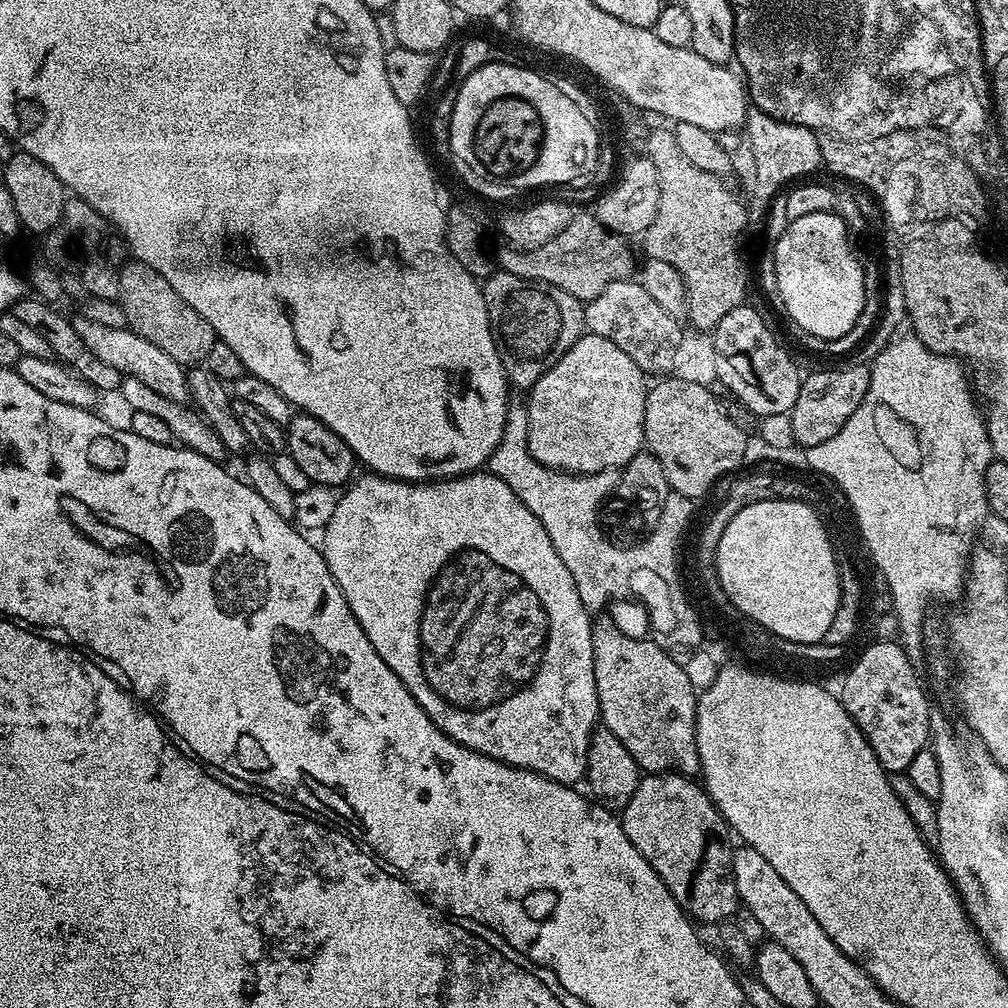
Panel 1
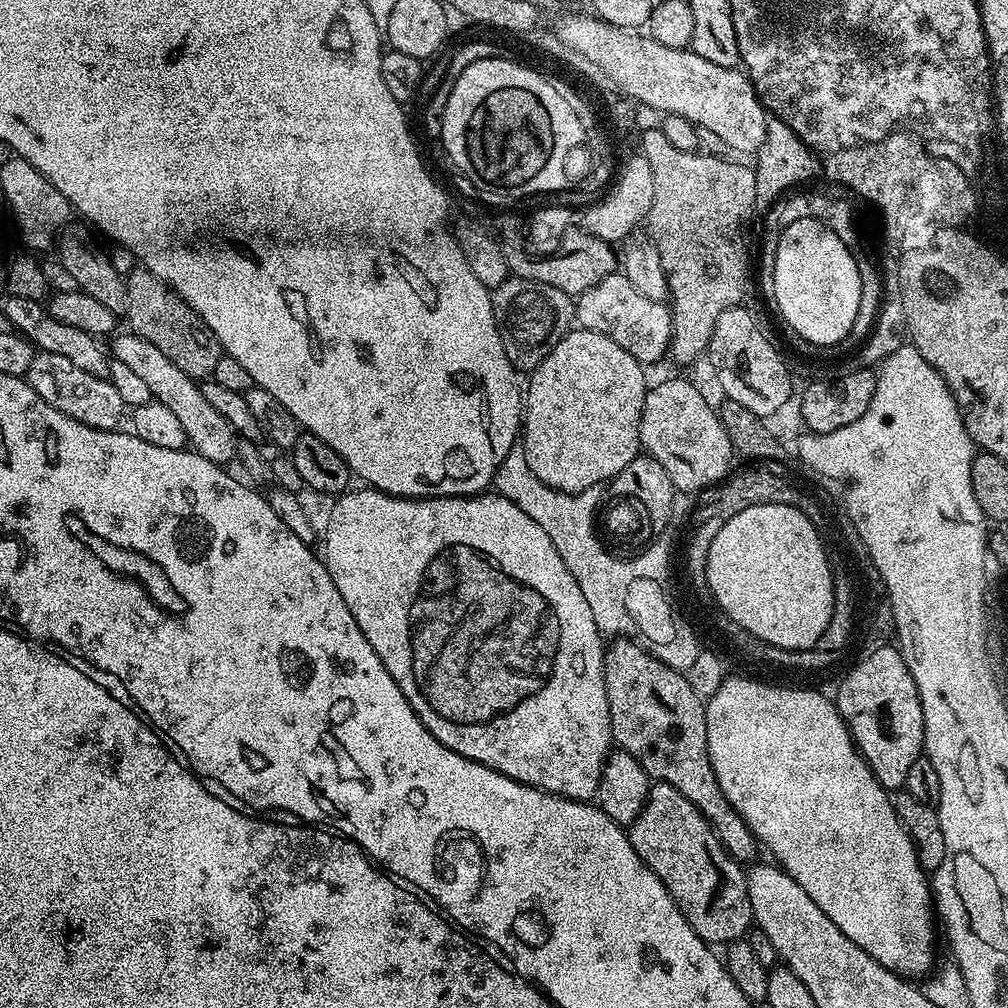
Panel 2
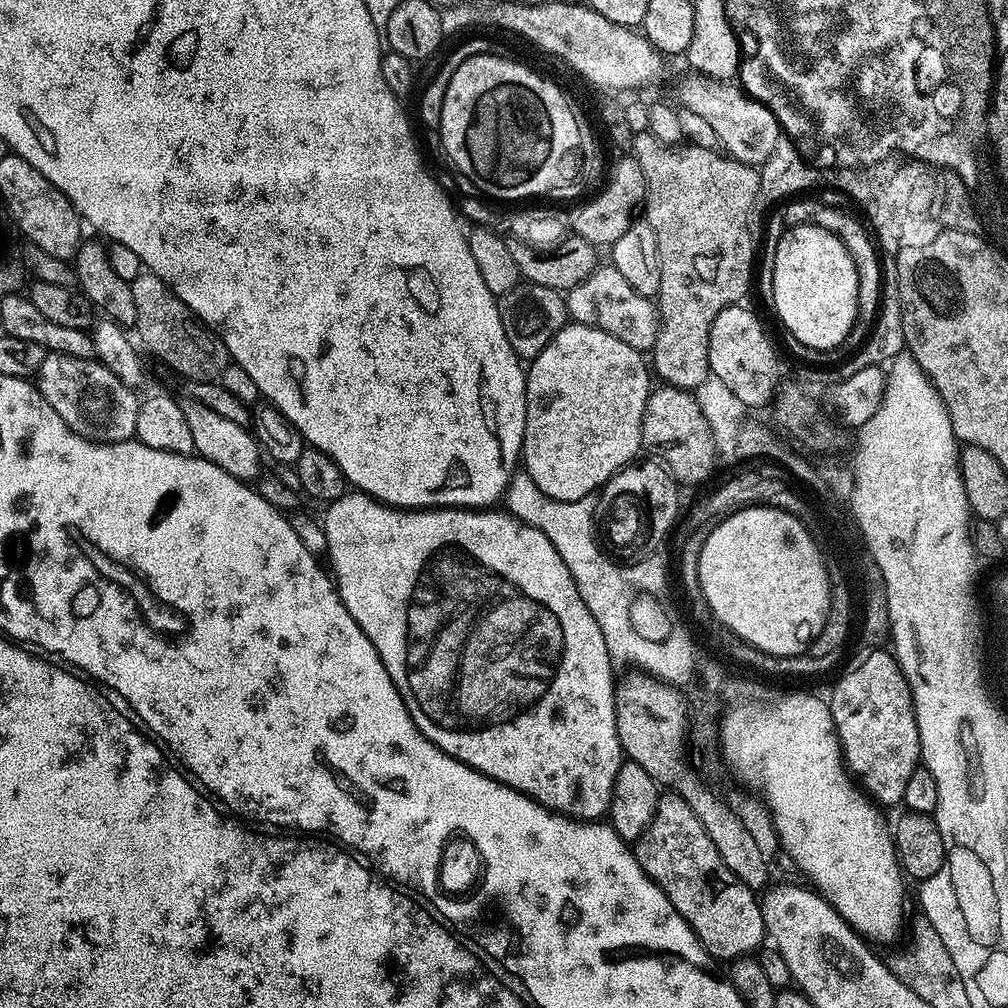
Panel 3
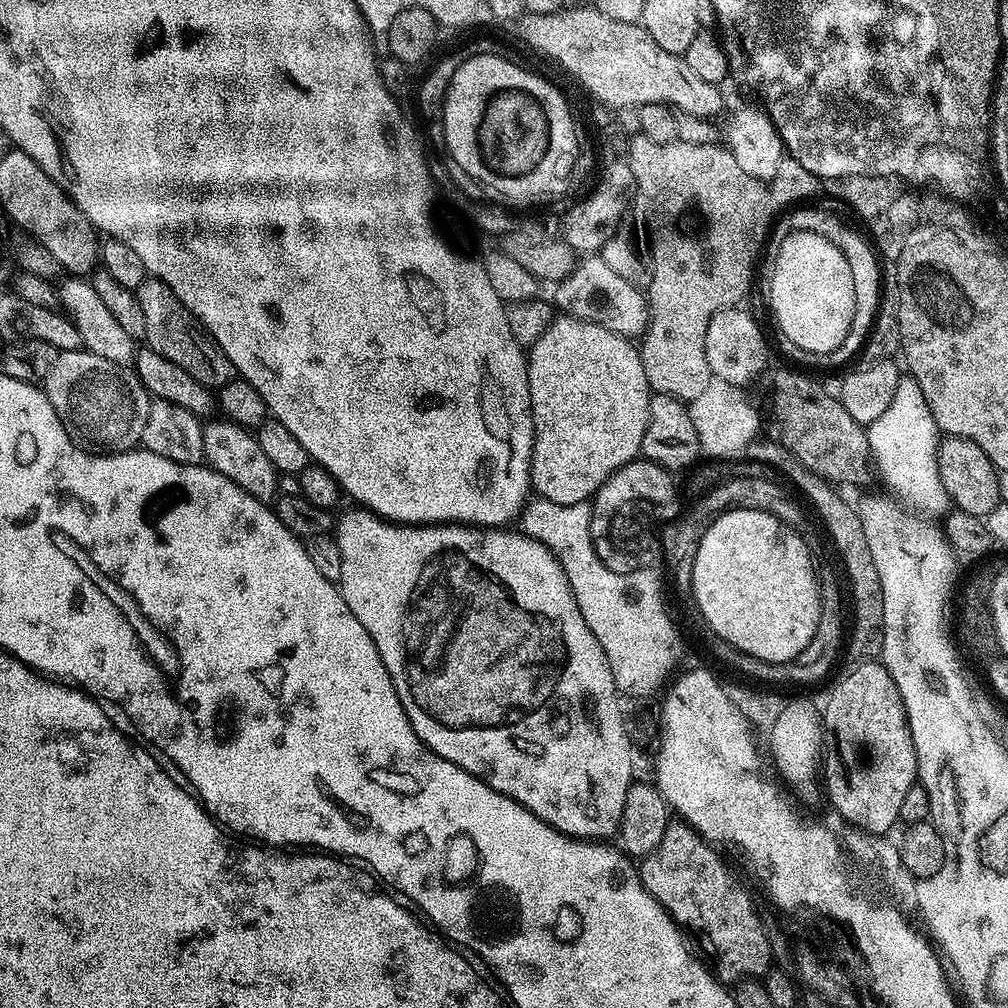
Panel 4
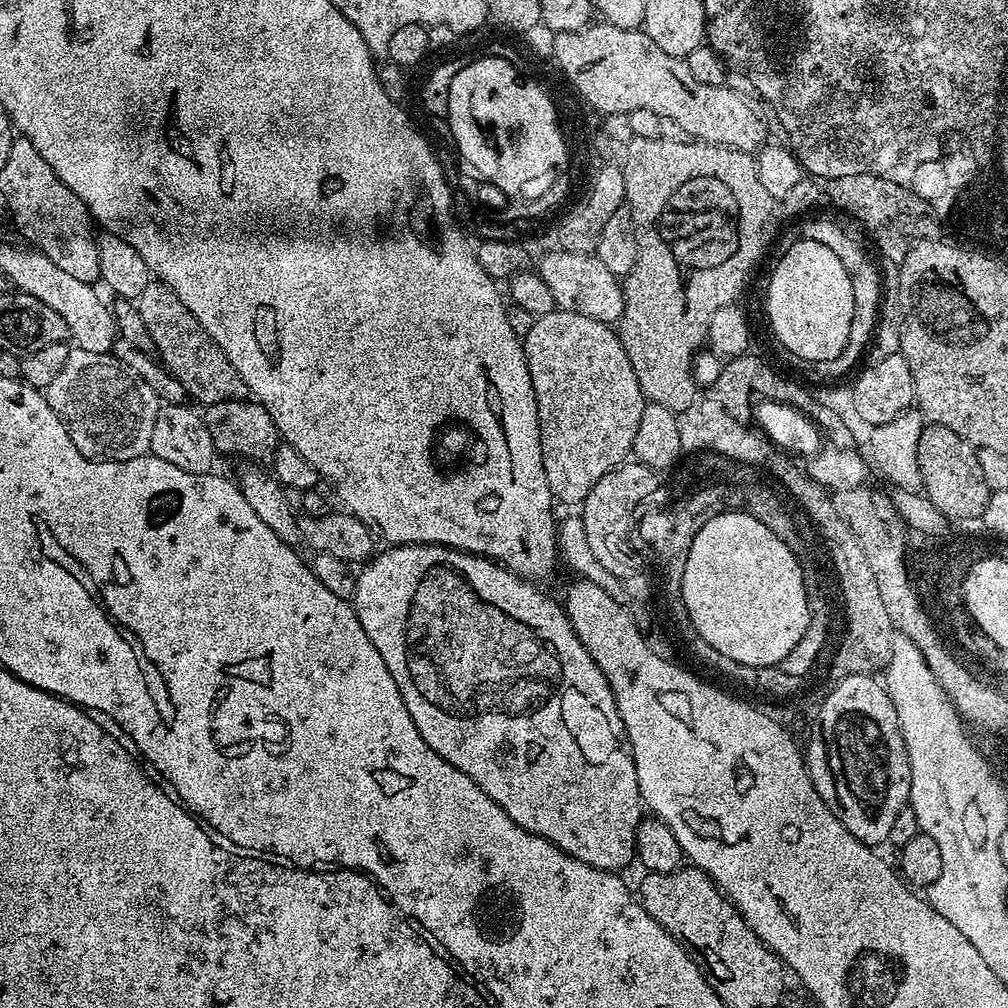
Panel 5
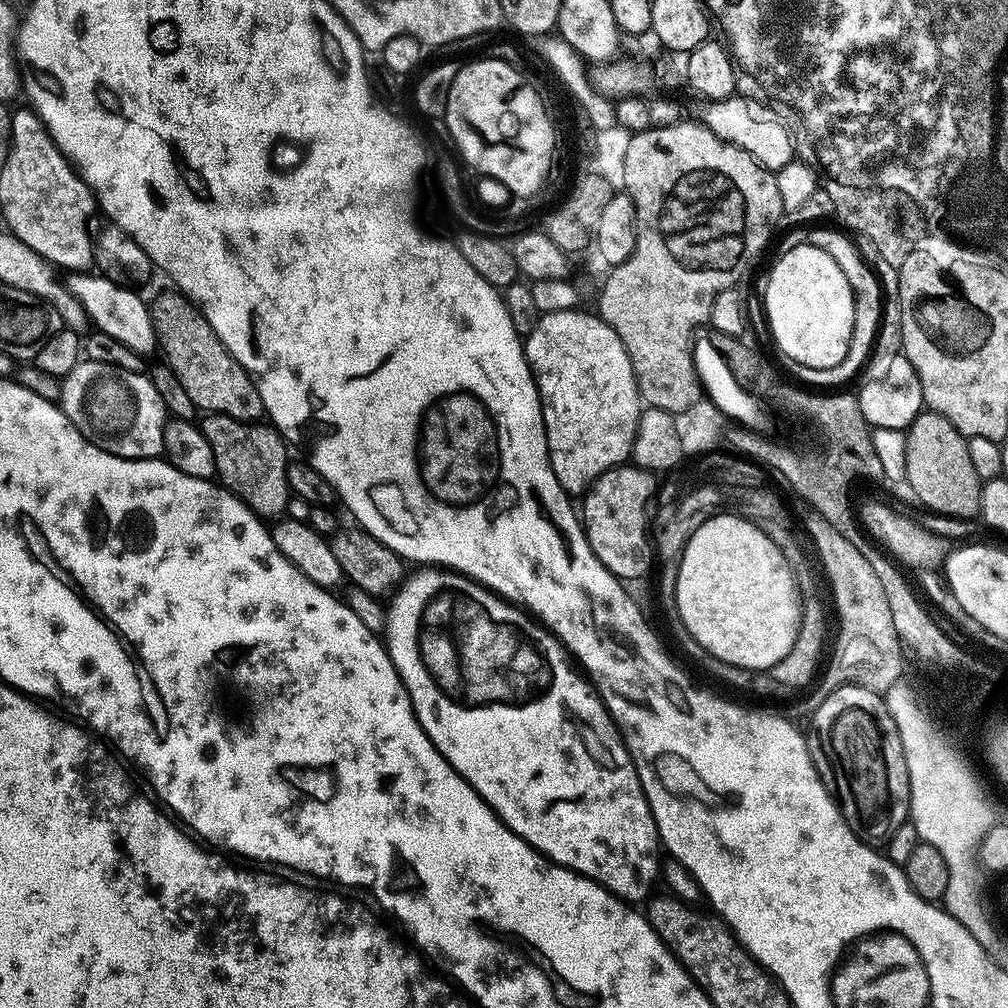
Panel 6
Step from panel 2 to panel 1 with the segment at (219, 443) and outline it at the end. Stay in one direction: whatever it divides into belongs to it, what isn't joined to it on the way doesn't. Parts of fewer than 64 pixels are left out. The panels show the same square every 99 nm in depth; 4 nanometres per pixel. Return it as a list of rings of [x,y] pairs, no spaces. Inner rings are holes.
[[[83,314],[73,315],[71,321],[82,342],[86,342],[86,346],[90,346],[90,350],[98,358],[102,358],[102,362],[106,362],[106,366],[114,366],[114,370],[118,370],[121,377],[129,376],[138,378],[138,382],[146,382],[146,386],[150,386],[150,390],[154,390],[162,398],[181,402],[189,399],[185,365],[174,362],[174,358],[158,350],[154,342],[146,342],[146,338],[142,338],[129,327],[114,330],[114,326],[102,326],[102,322],[88,320]]]

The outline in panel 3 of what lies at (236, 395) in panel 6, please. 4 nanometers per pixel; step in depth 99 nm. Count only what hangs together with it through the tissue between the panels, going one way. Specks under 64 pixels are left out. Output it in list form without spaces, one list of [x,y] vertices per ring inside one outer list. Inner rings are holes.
[[[147,270],[141,271],[138,278],[130,281],[134,294],[134,307],[138,309],[138,318],[134,325],[135,335],[140,335],[139,343],[148,347],[152,356],[157,356],[168,368],[173,368],[180,376],[185,376],[185,381],[206,382],[211,384],[219,381],[220,375],[228,369],[230,357],[228,347],[220,341],[219,336],[211,328],[200,323],[200,319],[181,302],[176,295],[168,289],[159,278]]]

